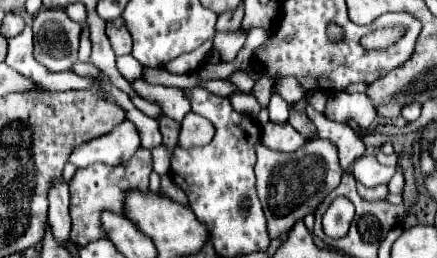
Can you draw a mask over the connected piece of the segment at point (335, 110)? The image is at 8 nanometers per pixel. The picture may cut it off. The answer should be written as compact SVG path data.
M335 92L326 101L324 115L330 121L338 121L338 123L354 121L360 127L360 131L358 131L360 139L378 121L376 111L372 109L372 105L368 105L368 97L365 93Z

